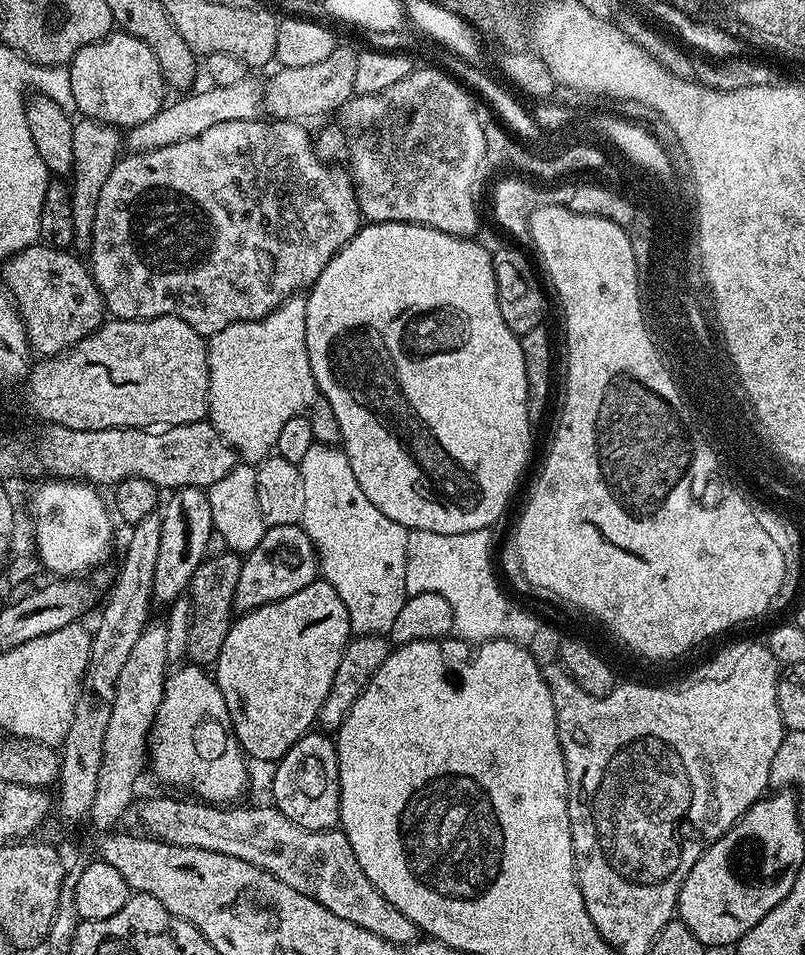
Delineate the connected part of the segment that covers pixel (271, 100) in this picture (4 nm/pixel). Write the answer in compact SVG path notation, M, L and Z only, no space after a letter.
M337 46L326 58L326 62L314 62L314 66L301 68L281 67L266 80L266 112L273 120L294 120L309 122L315 116L324 116L327 112L335 113L351 100L356 87L354 72L356 70L357 49Z

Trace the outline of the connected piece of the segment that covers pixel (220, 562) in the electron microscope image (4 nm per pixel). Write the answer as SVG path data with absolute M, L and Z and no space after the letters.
M231 550L209 555L194 570L190 585L192 621L188 624L188 657L197 666L215 665L222 654L222 642L234 619L234 590L238 590L238 574L242 574L242 559Z

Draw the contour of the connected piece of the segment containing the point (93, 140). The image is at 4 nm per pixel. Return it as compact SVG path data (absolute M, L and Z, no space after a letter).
M80 118L73 123L72 133L74 134L74 166L70 177L70 191L76 235L75 247L87 249L92 243L94 218L98 218L98 194L102 194L102 186L106 186L106 178L110 178L110 170L114 170L116 161L122 155L122 132L113 124Z

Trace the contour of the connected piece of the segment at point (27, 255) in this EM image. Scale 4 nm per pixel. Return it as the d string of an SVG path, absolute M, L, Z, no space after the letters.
M37 242L26 250L9 256L2 264L2 282L8 287L8 293L15 300L16 308L24 320L30 347L33 353L44 358L58 356L69 348L75 348L78 342L92 335L106 319L104 296L94 282L89 265L85 261L83 264L75 254L77 255L75 251L66 248L51 248L48 244Z

